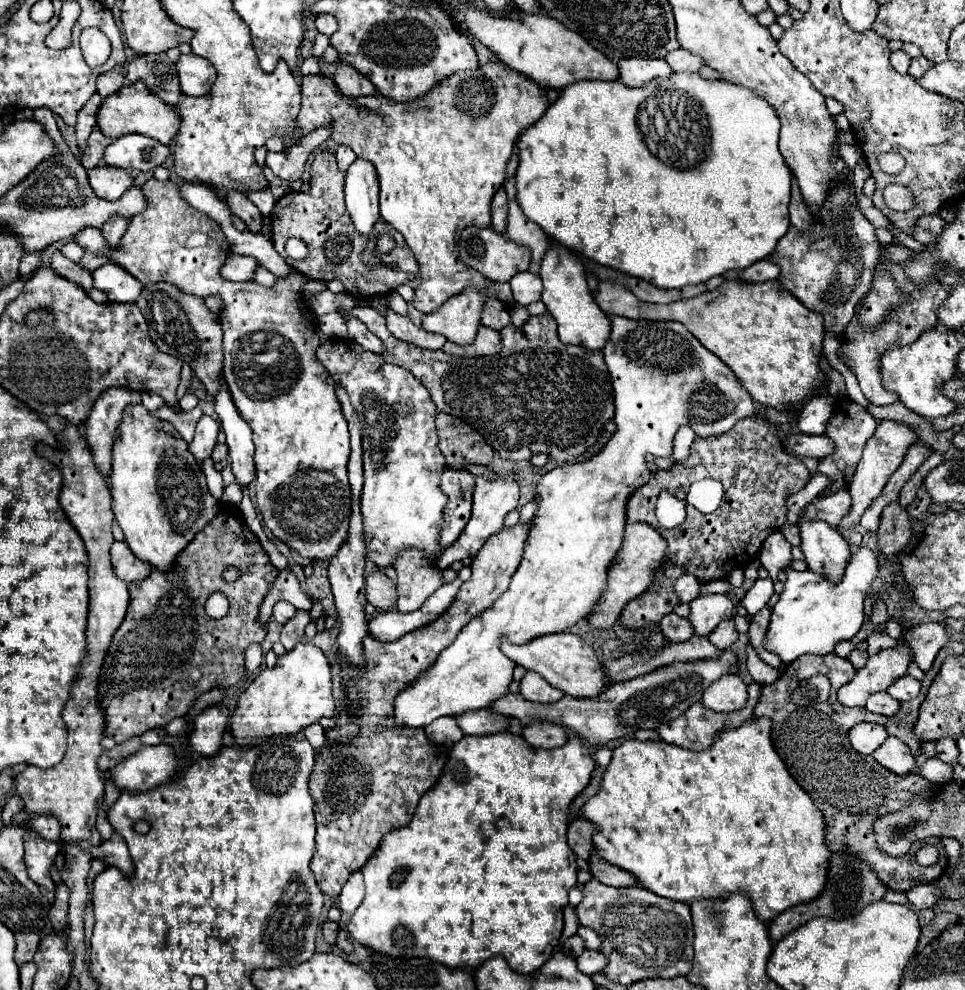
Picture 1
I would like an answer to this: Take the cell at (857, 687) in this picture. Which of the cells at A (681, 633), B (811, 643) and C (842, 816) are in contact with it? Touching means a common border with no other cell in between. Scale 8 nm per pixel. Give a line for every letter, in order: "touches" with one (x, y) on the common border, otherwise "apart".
A: apart
B: apart
C: touches (838, 699)

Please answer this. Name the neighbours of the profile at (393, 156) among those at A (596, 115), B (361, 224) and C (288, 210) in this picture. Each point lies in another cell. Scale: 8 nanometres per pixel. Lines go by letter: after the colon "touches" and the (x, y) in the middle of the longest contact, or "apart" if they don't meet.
A: touches (531, 126)
B: touches (378, 181)
C: touches (410, 250)

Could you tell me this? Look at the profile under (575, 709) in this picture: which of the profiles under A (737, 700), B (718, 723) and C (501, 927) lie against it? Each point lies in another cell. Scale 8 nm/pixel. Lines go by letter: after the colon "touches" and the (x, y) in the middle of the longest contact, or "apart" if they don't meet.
A: touches (710, 684)
B: touches (678, 716)
C: touches (582, 740)

